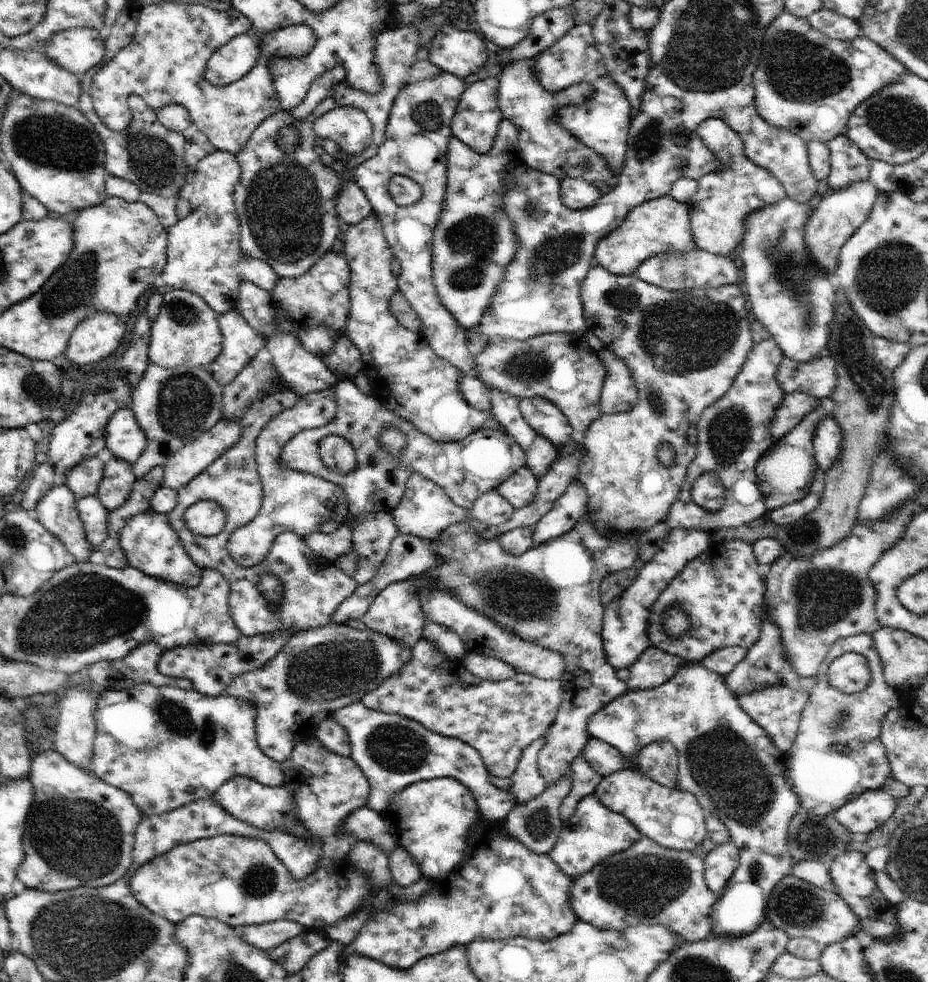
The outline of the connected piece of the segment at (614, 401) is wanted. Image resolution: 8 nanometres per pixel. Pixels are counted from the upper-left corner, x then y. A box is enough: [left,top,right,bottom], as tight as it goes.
[597,348,639,416]

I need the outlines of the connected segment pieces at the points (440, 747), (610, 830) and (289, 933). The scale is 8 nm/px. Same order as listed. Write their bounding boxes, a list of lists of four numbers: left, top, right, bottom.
[[333,701,516,825],[550,793,641,877],[235,921,308,950]]

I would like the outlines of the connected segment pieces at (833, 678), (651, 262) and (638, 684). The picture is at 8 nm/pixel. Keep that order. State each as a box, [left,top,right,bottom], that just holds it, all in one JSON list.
[[828,653,872,693],[634,249,740,291],[626,646,689,690]]

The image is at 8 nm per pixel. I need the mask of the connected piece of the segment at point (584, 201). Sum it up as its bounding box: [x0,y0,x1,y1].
[560,177,603,210]

